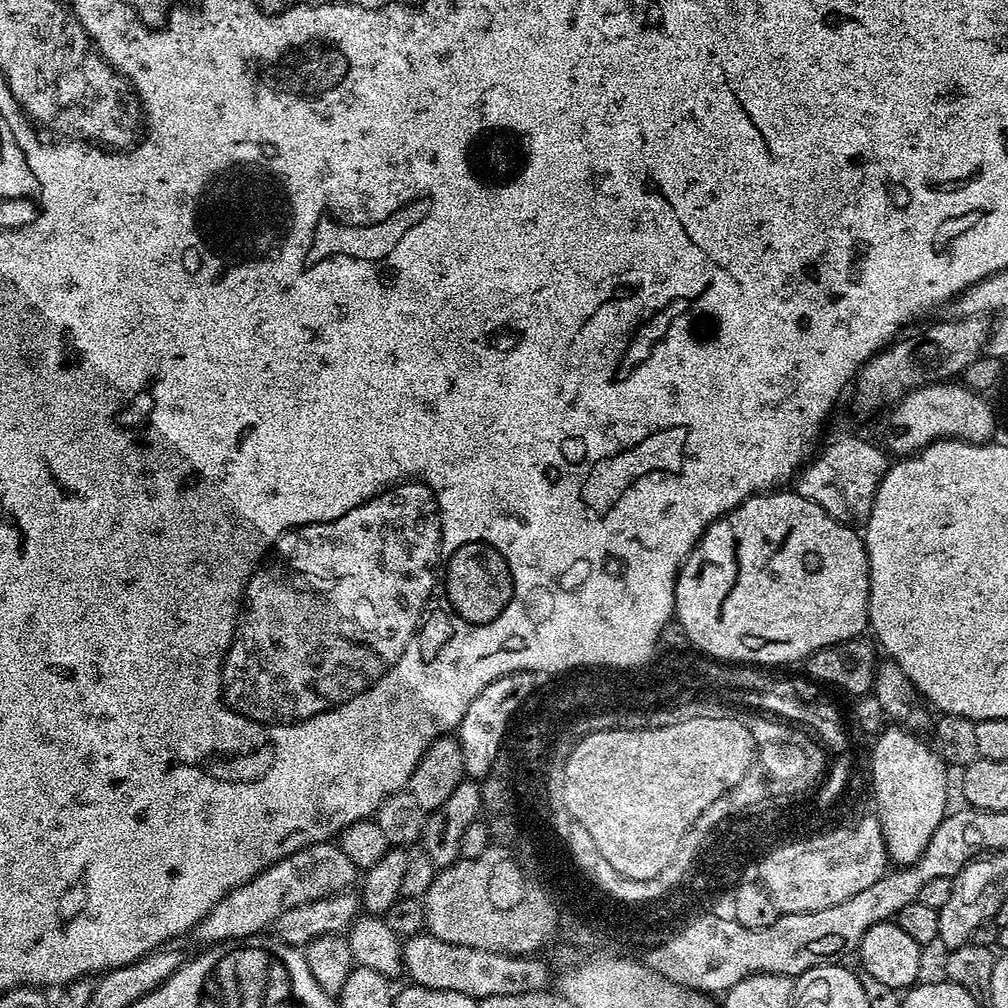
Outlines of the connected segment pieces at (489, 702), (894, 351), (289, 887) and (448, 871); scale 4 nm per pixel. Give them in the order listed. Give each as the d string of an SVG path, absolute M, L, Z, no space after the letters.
M515 672L492 682L490 686L486 686L486 690L482 690L482 694L478 694L478 698L474 698L474 702L470 702L470 710L466 710L458 729L465 777L476 782L488 778L495 752L501 745L501 728L504 728L508 713L513 712L516 703L521 701L521 697L528 690L528 676L523 676L521 672Z
M979 316L952 320L934 325L921 340L901 339L877 352L857 373L851 389L853 418L868 420L884 407L887 409L903 401L904 397L916 388L927 388L929 384L942 384L959 377L979 359L990 337L989 321Z
M335 843L311 844L308 848L300 848L294 854L282 858L241 888L226 894L226 898L222 898L222 902L218 902L214 910L210 910L210 914L206 914L206 918L202 918L202 922L198 922L192 929L191 939L204 944L200 946L211 946L263 933L271 929L278 917L286 914L286 910L294 910L294 906L302 906L311 900L347 892L357 880L358 870L354 862L350 862L350 858L346 858L346 854L342 854Z
M493 846L478 858L461 858L448 868L439 869L422 903L427 935L507 956L530 957L531 948L548 940L556 924L548 900L537 887L521 879L506 850Z

